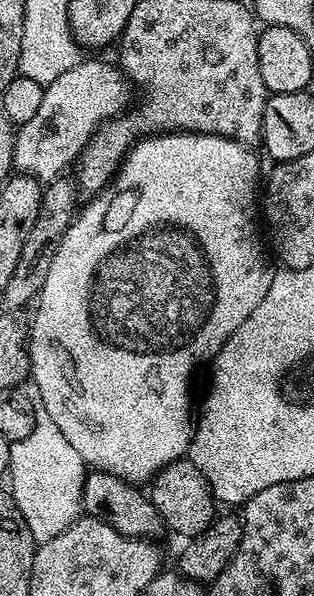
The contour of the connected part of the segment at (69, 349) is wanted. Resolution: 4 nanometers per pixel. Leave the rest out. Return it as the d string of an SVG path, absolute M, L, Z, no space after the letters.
M170 130L164 134L149 134L144 138L138 139L133 147L129 149L129 155L125 157L121 167L117 169L116 176L111 181L111 188L117 193L114 196L105 196L106 194L97 194L92 197L93 200L85 209L82 207L80 211L73 217L73 223L69 225L67 234L63 234L59 250L55 254L55 258L51 262L51 270L47 270L47 282L43 282L43 290L41 295L35 301L35 309L37 313L33 316L33 329L27 332L27 364L31 369L31 384L37 387L37 392L41 395L39 401L40 407L47 410L47 414L51 418L51 422L55 422L55 426L59 426L59 430L63 434L63 438L67 438L67 442L71 442L71 446L75 446L75 454L79 454L79 458L90 469L106 472L112 476L118 476L127 481L128 484L138 486L144 485L153 479L157 473L162 472L171 462L182 459L189 451L189 443L193 440L195 431L195 404L193 408L193 375L200 370L201 367L208 365L219 354L219 350L227 342L227 338L231 338L231 334L235 334L235 330L239 330L239 326L243 326L243 322L247 322L247 318L251 314L251 310L255 310L255 306L259 306L259 302L263 302L263 298L267 295L267 290L273 285L273 272L269 264L265 261L265 252L261 249L261 240L263 244L263 236L257 233L257 224L253 219L258 219L259 212L253 209L253 203L259 200L259 180L257 184L257 160L252 156L250 149L239 143L238 140L230 140L227 136L212 136L206 132L178 132Z

